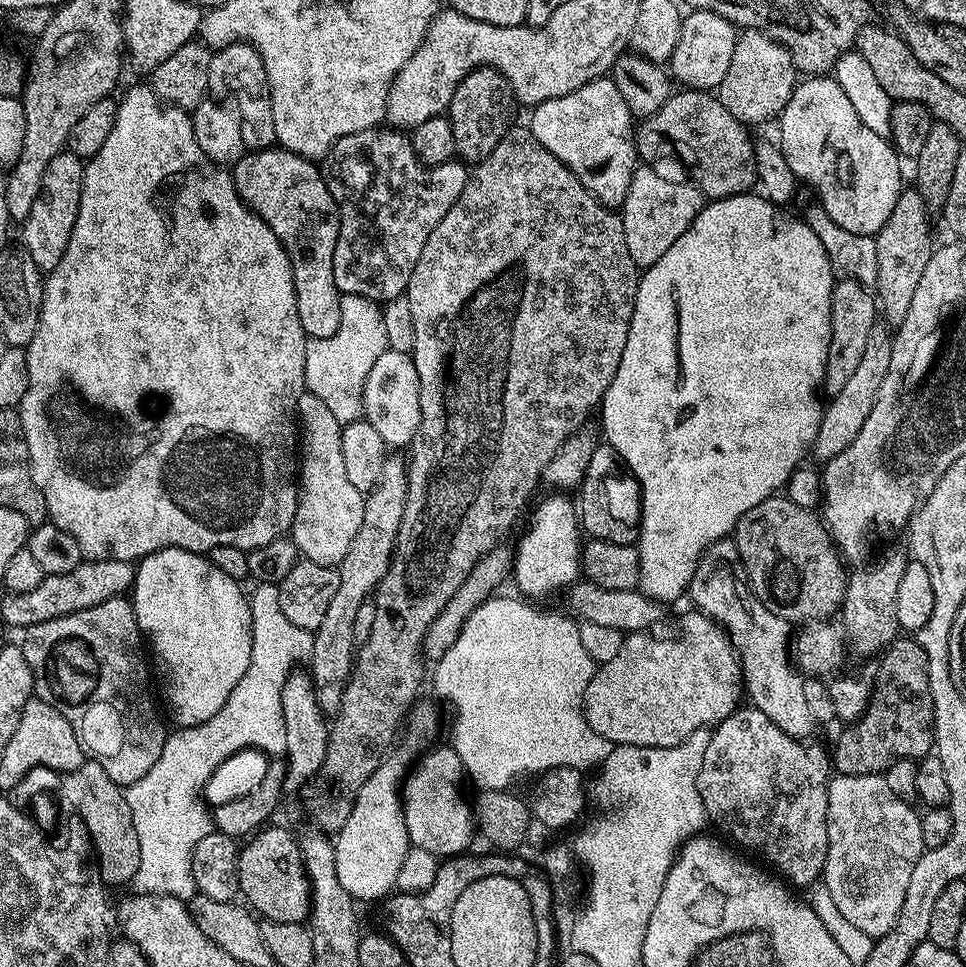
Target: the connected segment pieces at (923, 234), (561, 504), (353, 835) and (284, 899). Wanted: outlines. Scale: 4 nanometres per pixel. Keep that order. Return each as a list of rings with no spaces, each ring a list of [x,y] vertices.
[[[905,187],[898,202],[894,202],[894,210],[890,210],[890,218],[886,218],[886,226],[882,226],[882,230],[874,237],[878,250],[878,278],[874,292],[878,297],[879,315],[883,319],[885,316],[889,325],[898,326],[906,318],[906,310],[910,310],[910,298],[914,298],[914,290],[918,290],[918,281],[926,270],[926,262],[930,262],[932,257],[934,243],[928,216],[930,209],[922,194],[915,187]]]
[[[560,492],[540,501],[535,508],[526,532],[521,536],[513,553],[512,576],[525,597],[546,596],[560,588],[571,587],[581,575],[580,553],[582,532],[575,503]]]
[[[397,747],[374,774],[358,790],[354,810],[346,818],[346,826],[335,833],[338,882],[352,895],[353,901],[383,901],[396,887],[396,875],[410,847],[404,821],[402,785],[410,768],[408,752]]]
[[[264,826],[259,829],[247,841],[248,845],[240,848],[238,858],[238,882],[240,892],[245,896],[247,907],[251,909],[257,917],[274,922],[294,922],[304,924],[309,919],[312,911],[312,887],[308,881],[308,875],[304,869],[304,863],[300,857],[300,842],[294,835],[291,836],[284,828],[270,828]]]

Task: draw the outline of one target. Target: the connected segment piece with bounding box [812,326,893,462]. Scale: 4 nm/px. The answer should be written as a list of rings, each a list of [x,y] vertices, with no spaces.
[[[877,326],[870,330],[866,351],[862,353],[861,362],[854,370],[854,375],[846,381],[846,386],[842,386],[842,390],[838,390],[836,396],[827,401],[824,416],[818,426],[816,441],[812,444],[812,452],[820,462],[834,458],[839,452],[846,450],[846,446],[850,446],[854,438],[858,438],[862,422],[866,422],[870,409],[874,407],[874,398],[878,398],[878,386],[882,386],[882,378],[886,378],[886,370],[890,370],[893,333],[887,327],[883,327]]]

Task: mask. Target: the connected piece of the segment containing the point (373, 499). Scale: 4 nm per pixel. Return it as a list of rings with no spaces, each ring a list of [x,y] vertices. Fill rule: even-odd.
[[[392,455],[385,459],[382,478],[378,478],[371,492],[365,495],[362,526],[358,526],[358,534],[354,534],[354,542],[350,542],[350,550],[346,550],[346,558],[342,558],[338,566],[338,590],[330,602],[330,607],[326,609],[322,626],[318,626],[312,633],[312,650],[306,664],[309,664],[307,667],[310,669],[318,706],[328,718],[335,717],[342,706],[342,694],[352,676],[352,665],[358,651],[354,638],[354,617],[358,615],[362,602],[369,599],[382,582],[392,561],[398,526],[402,526],[408,489],[408,469],[403,455]]]

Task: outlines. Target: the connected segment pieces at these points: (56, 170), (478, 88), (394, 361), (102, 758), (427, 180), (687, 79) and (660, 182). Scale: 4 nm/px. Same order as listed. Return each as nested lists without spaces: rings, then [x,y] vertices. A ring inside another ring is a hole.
[[[67,150],[54,154],[50,166],[46,166],[46,174],[42,174],[42,190],[38,190],[38,198],[34,198],[30,214],[22,221],[22,246],[30,254],[30,258],[34,258],[34,266],[38,266],[41,273],[52,272],[54,266],[58,266],[62,254],[66,254],[66,246],[70,242],[70,234],[74,231],[74,222],[78,218],[84,165],[85,161]]]
[[[476,68],[454,90],[454,98],[448,103],[447,117],[454,130],[454,142],[456,143],[456,156],[461,161],[475,166],[485,160],[502,142],[502,138],[513,127],[512,104],[514,97],[512,88],[506,82],[506,78],[496,68]]]
[[[393,348],[382,353],[378,362],[366,374],[366,386],[362,390],[363,419],[378,430],[382,442],[396,450],[404,450],[411,445],[420,421],[420,387],[418,386],[418,370],[414,366],[411,355]]]
[[[115,596],[90,610],[38,622],[23,636],[35,695],[70,722],[85,757],[96,760],[116,784],[138,782],[158,762],[166,731],[148,693],[145,645],[131,599]]]
[[[391,126],[368,128],[364,132],[338,138],[322,161],[324,181],[340,211],[338,242],[334,246],[334,282],[345,296],[387,302],[405,295],[410,274],[422,258],[426,238],[446,218],[446,210],[458,202],[458,194],[468,181],[467,163],[453,158],[445,164],[424,164],[414,154],[412,137]]]
[[[705,8],[689,13],[680,22],[678,46],[674,46],[670,61],[670,75],[677,85],[688,90],[719,89],[722,78],[726,78],[726,70],[730,70],[730,58],[734,58],[738,29],[722,18],[722,14],[708,12]]]
[[[637,166],[634,178],[630,178],[630,190],[626,190],[626,198],[622,205],[620,217],[626,234],[626,250],[630,250],[630,258],[634,258],[637,269],[650,267],[694,222],[706,203],[706,197],[695,184],[680,180],[667,180],[652,166]]]

